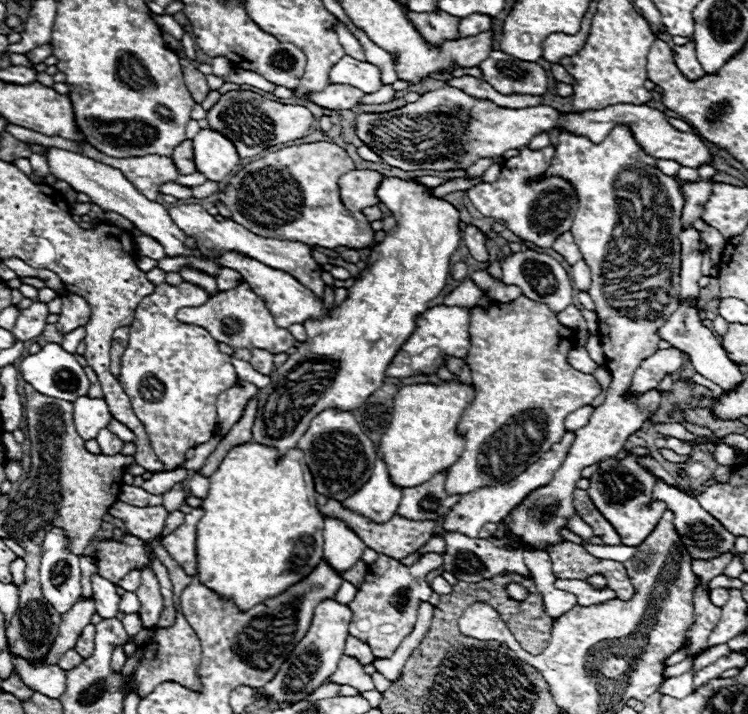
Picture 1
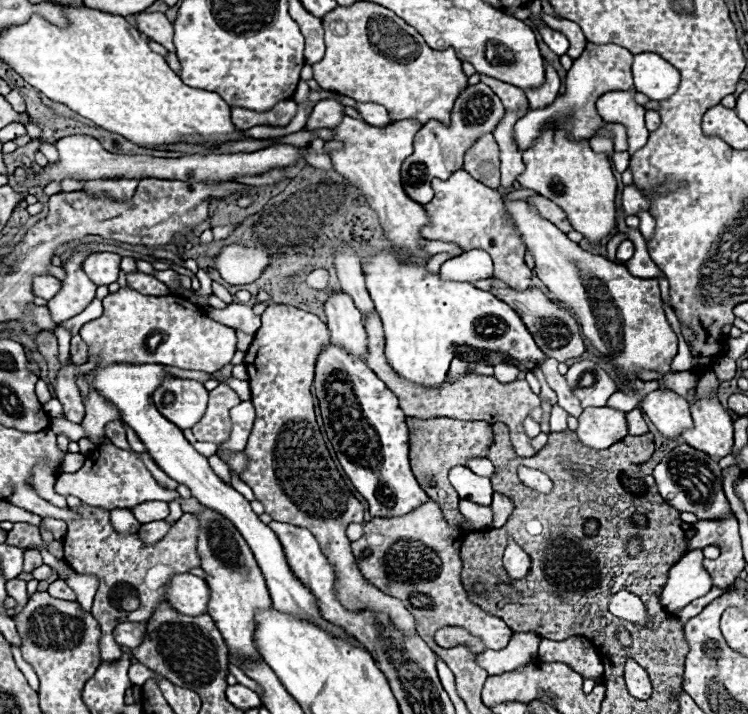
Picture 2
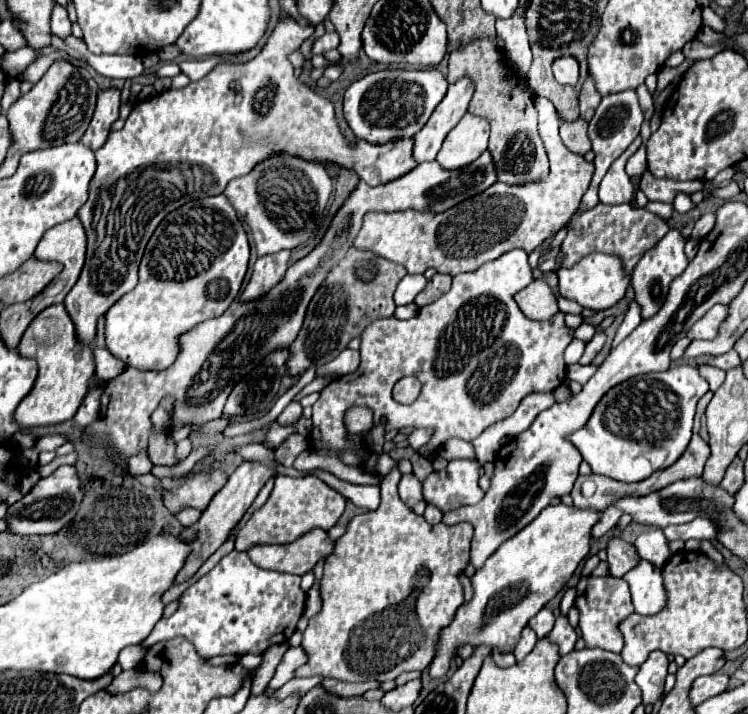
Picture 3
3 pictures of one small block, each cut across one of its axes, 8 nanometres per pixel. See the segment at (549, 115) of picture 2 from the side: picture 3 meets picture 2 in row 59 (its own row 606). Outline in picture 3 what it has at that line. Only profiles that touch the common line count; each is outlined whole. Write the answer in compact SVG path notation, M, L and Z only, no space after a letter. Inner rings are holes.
M606 576L606 578L582 578L578 582L578 596L576 596L576 606L580 610L580 632L588 648L606 648L612 652L620 652L624 646L622 634L618 630L618 624L628 618L634 608L630 600L630 588L622 578Z

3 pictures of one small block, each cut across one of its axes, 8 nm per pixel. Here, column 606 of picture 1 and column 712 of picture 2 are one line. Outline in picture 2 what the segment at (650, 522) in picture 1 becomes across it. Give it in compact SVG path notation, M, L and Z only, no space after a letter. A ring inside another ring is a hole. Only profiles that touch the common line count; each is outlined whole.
M680 444L662 458L652 476L656 480L658 494L664 496L664 500L678 512L692 512L698 520L724 520L724 516L732 516L722 490L722 470L718 462L704 456L704 452L696 452L696 448L688 444Z

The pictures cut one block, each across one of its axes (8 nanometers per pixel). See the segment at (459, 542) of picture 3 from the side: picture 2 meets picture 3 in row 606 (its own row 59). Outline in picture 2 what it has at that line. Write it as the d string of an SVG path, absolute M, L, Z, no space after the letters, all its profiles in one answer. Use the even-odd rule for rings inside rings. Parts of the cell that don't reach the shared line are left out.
M372 2L338 6L322 16L326 52L318 64L312 64L314 80L320 88L354 98L356 102L374 102L388 108L394 122L440 120L448 124L456 96L468 86L462 62L454 50L432 50L424 38L388 8Z

